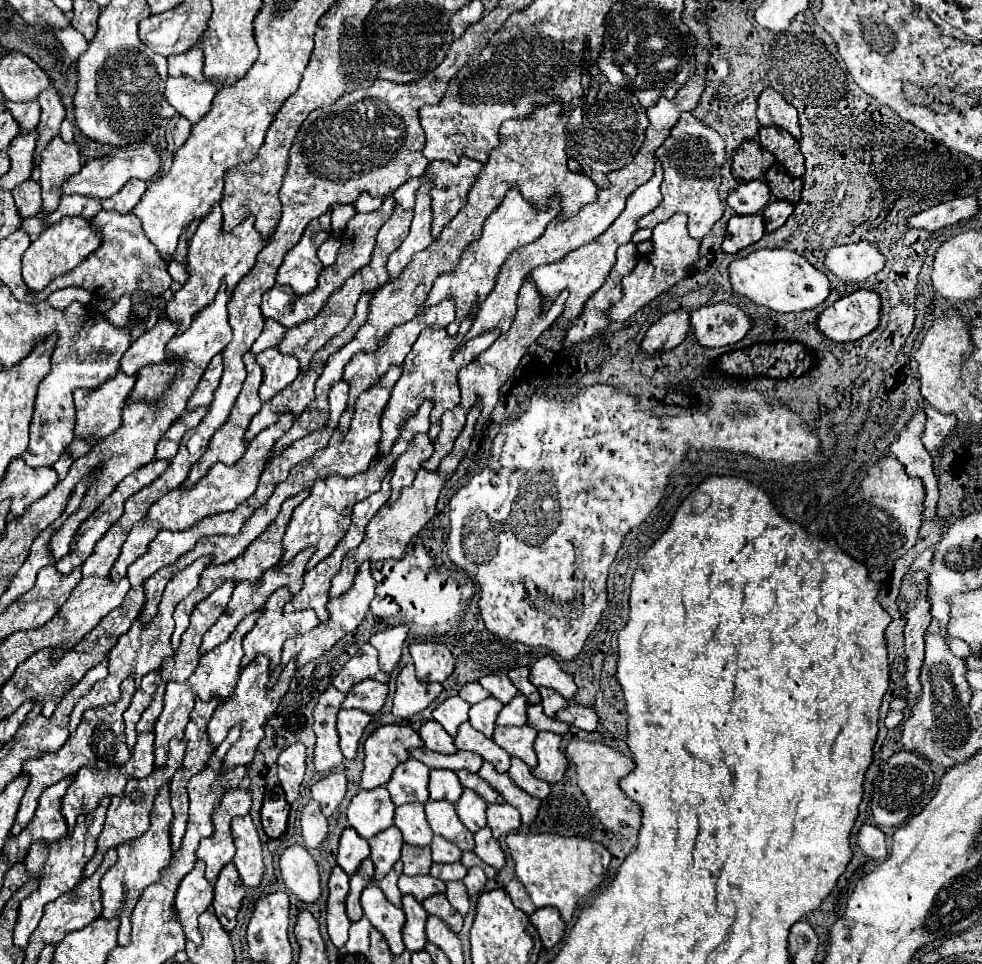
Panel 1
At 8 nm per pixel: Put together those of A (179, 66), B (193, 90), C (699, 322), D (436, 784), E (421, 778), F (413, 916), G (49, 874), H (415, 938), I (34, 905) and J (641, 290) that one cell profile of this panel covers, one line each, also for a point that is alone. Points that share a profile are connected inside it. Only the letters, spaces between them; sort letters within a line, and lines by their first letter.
A
B
C
D
E
F H
G I
J

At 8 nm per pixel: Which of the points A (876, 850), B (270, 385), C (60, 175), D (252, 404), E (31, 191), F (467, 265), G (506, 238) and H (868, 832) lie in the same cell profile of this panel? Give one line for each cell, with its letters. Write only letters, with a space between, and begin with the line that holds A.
A H
B
C
D
E
F G

